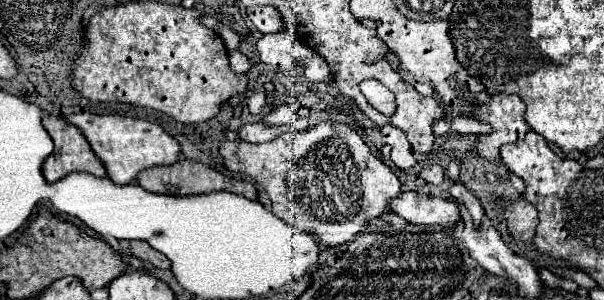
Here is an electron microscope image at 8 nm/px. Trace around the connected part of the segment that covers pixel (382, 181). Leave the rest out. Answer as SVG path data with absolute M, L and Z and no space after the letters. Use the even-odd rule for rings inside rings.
M323 120L307 132L287 132L265 144L251 144L245 140L225 140L219 148L227 170L247 174L255 178L267 192L273 214L283 218L287 224L313 232L325 246L341 246L355 238L355 234L365 232L367 222L383 212L389 212L389 198L401 192L401 182L397 174L381 158L373 156L369 146L361 136L343 122Z

